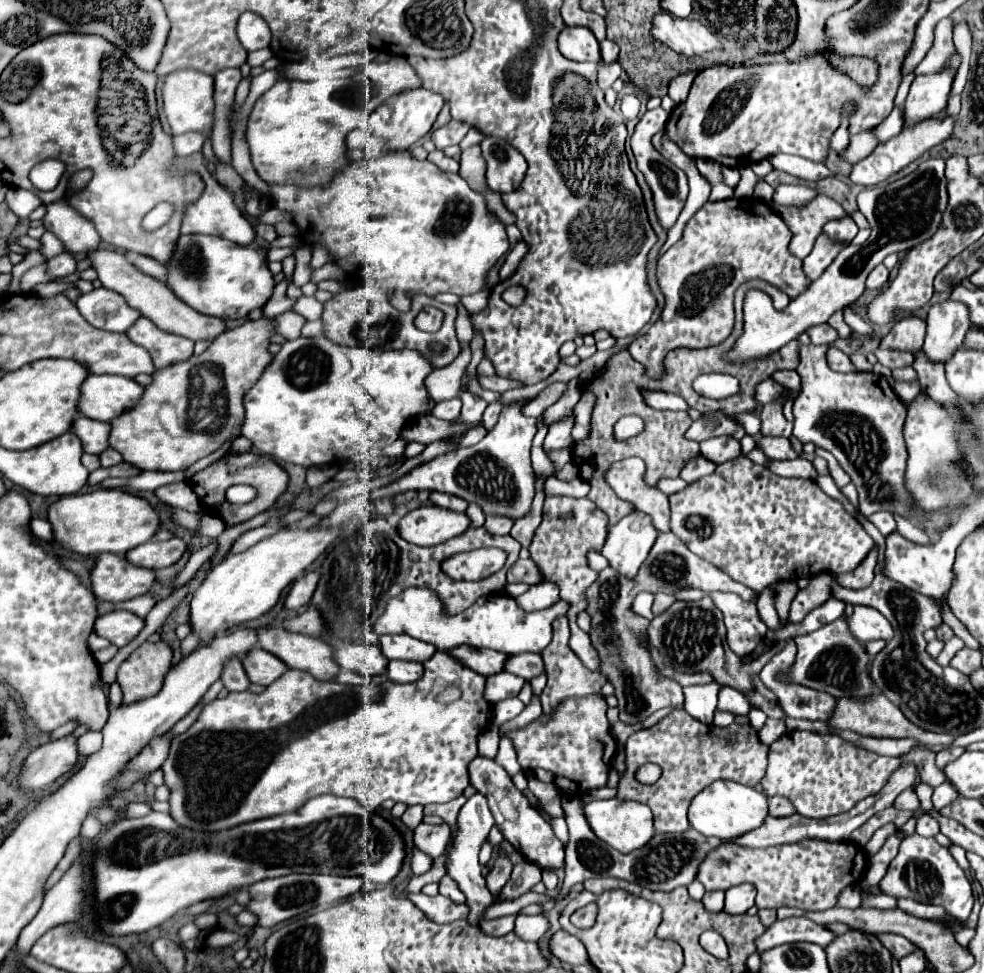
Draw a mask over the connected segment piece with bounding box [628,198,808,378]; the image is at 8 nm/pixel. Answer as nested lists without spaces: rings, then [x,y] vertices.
[[[730,198],[730,200],[722,200],[719,202],[706,202],[702,208],[688,220],[688,224],[686,224],[686,228],[684,228],[684,234],[682,234],[682,240],[676,242],[676,246],[670,248],[670,250],[658,260],[658,264],[656,264],[658,286],[660,286],[660,292],[664,294],[664,308],[662,308],[662,314],[660,314],[660,318],[648,328],[646,334],[638,336],[638,338],[628,346],[628,352],[632,354],[632,358],[644,366],[646,376],[648,376],[648,378],[662,378],[662,376],[664,376],[664,358],[666,358],[666,354],[668,354],[670,350],[674,350],[674,348],[682,348],[682,346],[688,346],[688,348],[708,348],[708,346],[720,344],[720,342],[732,332],[732,326],[734,326],[734,308],[732,308],[732,302],[734,302],[734,292],[736,292],[736,288],[738,288],[740,284],[758,278],[758,280],[766,280],[766,282],[772,284],[772,286],[778,286],[778,290],[786,292],[790,298],[796,298],[798,294],[802,294],[802,292],[808,288],[808,280],[806,280],[806,274],[802,272],[802,260],[796,258],[796,256],[788,250],[790,240],[792,240],[792,232],[788,230],[788,226],[784,224],[784,220],[780,220],[780,214],[774,212],[772,206],[764,204],[764,202],[758,200],[758,198],[742,198],[742,200]]]

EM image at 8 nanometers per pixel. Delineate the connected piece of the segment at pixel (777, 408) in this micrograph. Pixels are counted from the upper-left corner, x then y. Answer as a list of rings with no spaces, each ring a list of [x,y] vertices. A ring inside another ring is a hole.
[[[776,400],[776,402],[762,406],[762,410],[760,410],[760,420],[762,420],[760,432],[764,436],[786,436],[786,438],[790,438],[792,424],[784,418],[782,404],[784,404],[784,400]]]

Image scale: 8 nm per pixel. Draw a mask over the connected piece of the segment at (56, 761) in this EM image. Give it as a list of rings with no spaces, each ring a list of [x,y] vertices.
[[[72,734],[36,748],[24,762],[20,786],[26,790],[50,786],[56,778],[74,768],[78,756],[80,754],[76,748],[76,736]]]

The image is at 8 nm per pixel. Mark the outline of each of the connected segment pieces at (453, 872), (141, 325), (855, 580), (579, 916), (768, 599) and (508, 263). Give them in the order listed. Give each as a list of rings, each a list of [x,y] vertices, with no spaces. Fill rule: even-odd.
[[[484,796],[468,798],[464,808],[460,810],[460,818],[456,822],[456,832],[454,832],[454,838],[452,838],[452,848],[450,848],[450,856],[448,856],[448,864],[446,864],[448,876],[452,876],[458,882],[460,890],[466,896],[466,904],[468,904],[468,918],[466,920],[472,926],[480,926],[486,908],[494,902],[494,896],[488,892],[486,880],[480,874],[480,862],[478,862],[480,846],[486,840],[492,826],[494,826],[494,818],[490,814],[490,808],[488,808],[488,802],[484,800]]]
[[[140,316],[136,320],[136,324],[132,324],[132,328],[128,328],[126,336],[150,352],[156,368],[164,368],[174,362],[190,358],[192,348],[194,348],[192,340],[160,330],[146,316]]]
[[[874,548],[868,558],[854,570],[854,572],[846,572],[846,574],[838,574],[836,580],[846,586],[846,588],[852,588],[852,590],[862,590],[866,588],[872,578],[874,578],[874,566],[876,566],[876,556],[878,556],[878,548]]]
[[[590,904],[590,906],[584,906],[580,910],[576,910],[572,914],[572,922],[576,928],[592,928],[592,924],[596,922],[596,904]]]
[[[770,588],[762,590],[756,606],[758,606],[758,612],[760,612],[760,620],[764,620],[770,630],[782,628],[780,618],[778,618],[778,612],[774,608],[774,590],[770,590]]]
[[[522,240],[519,241],[516,246],[509,252],[508,256],[506,256],[506,260],[504,260],[502,268],[498,270],[498,274],[500,274],[500,280],[506,280],[506,278],[510,278],[510,276],[516,272],[518,264],[522,262],[522,258],[526,256],[527,252],[528,245]]]

